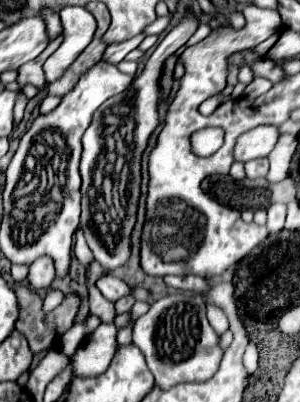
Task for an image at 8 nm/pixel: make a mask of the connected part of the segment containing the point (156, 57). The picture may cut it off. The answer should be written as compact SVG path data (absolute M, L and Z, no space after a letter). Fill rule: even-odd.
M184 18L174 26L166 38L156 46L152 56L146 60L144 70L132 80L130 88L118 96L106 100L94 114L88 130L82 136L82 216L80 224L84 238L94 258L108 270L124 266L132 254L132 230L138 214L140 182L142 182L142 156L150 136L160 124L158 102L160 102L160 76L164 60L170 58L186 40L196 32L196 18Z

